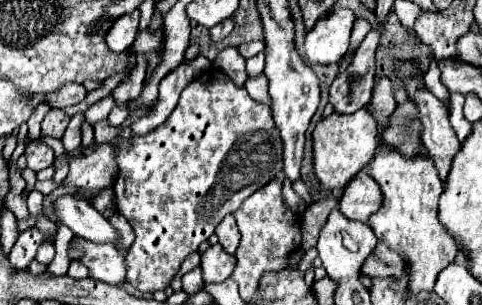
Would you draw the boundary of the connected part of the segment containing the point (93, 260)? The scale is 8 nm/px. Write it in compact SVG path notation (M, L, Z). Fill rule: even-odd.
M74 236L70 240L70 248L82 248L82 264L90 270L90 278L106 282L106 284L122 284L126 274L124 254L116 250L114 244L94 244Z

